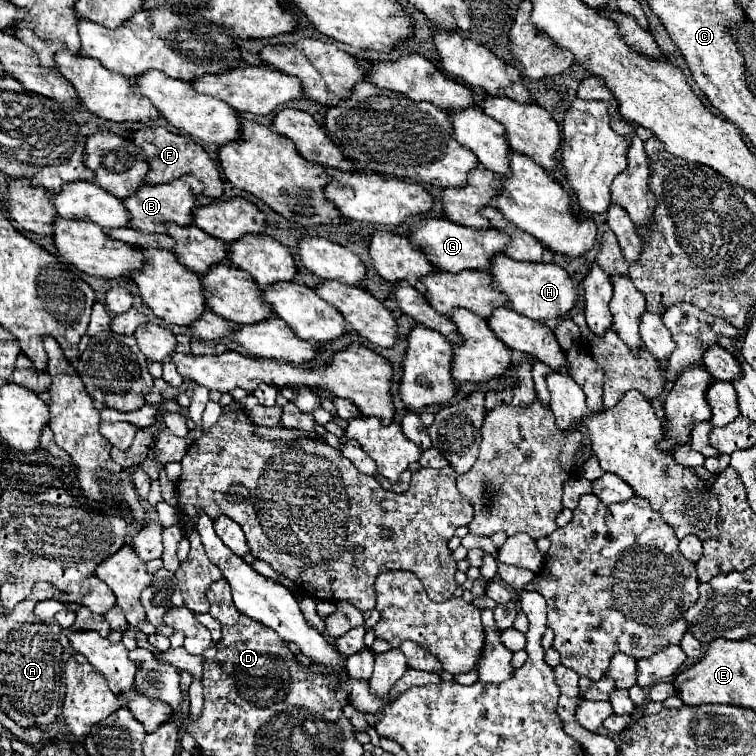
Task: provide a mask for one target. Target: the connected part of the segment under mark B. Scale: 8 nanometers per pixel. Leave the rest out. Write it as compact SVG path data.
M174 180L168 184L158 184L158 186L142 184L132 196L124 198L122 202L124 202L126 210L130 212L130 228L140 230L144 234L150 234L150 232L162 232L164 234L166 222L174 222L180 226L192 224L192 208L196 206L196 198L190 192L190 186L180 182L180 180Z

